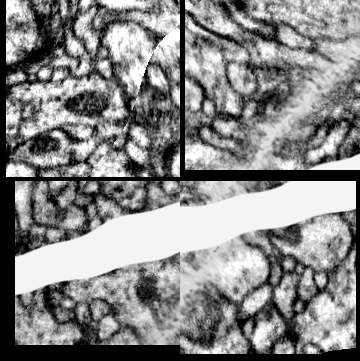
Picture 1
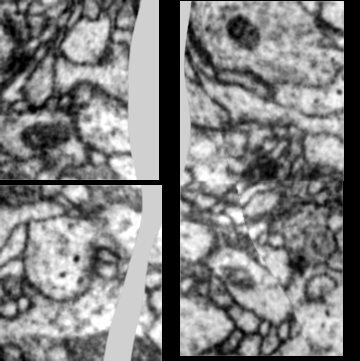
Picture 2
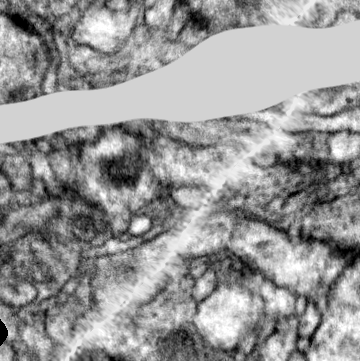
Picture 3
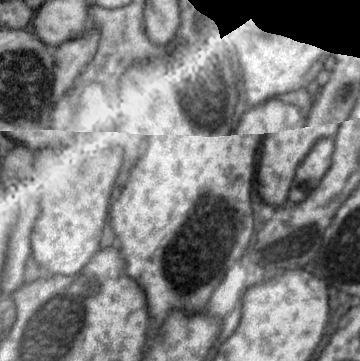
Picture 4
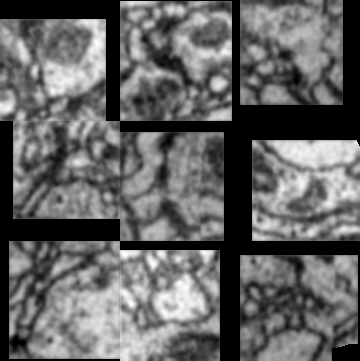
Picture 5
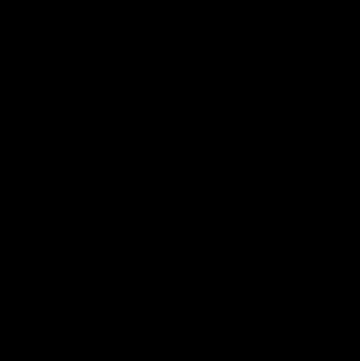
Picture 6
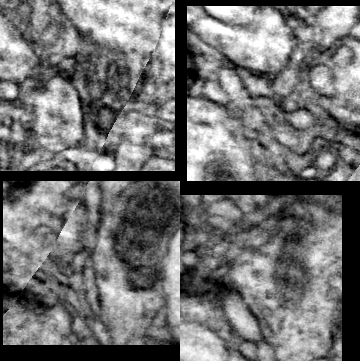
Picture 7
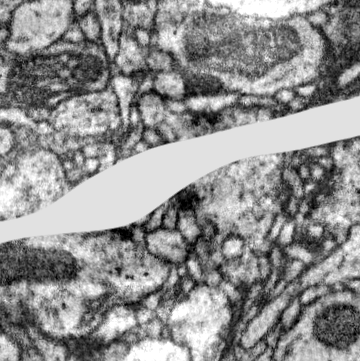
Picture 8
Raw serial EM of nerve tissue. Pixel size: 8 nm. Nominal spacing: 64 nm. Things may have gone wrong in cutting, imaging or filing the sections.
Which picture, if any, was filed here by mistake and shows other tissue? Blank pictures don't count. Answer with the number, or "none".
4

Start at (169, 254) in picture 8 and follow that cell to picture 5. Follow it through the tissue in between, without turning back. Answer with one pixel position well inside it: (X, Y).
(327, 281)

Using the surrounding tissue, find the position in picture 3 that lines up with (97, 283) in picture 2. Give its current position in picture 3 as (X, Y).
(165, 282)

